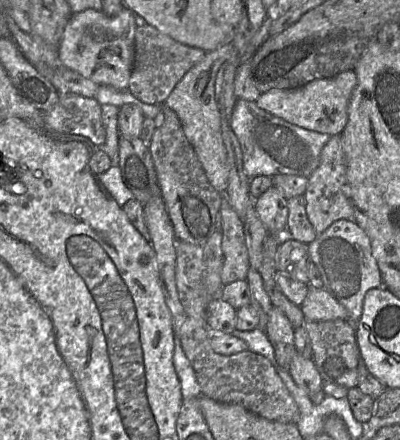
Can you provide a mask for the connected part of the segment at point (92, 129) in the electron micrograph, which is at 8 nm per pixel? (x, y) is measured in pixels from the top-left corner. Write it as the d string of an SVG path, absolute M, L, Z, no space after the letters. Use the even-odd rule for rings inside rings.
M60 94L56 105L45 112L44 123L54 134L74 134L88 138L96 147L105 143L101 104L96 98Z

